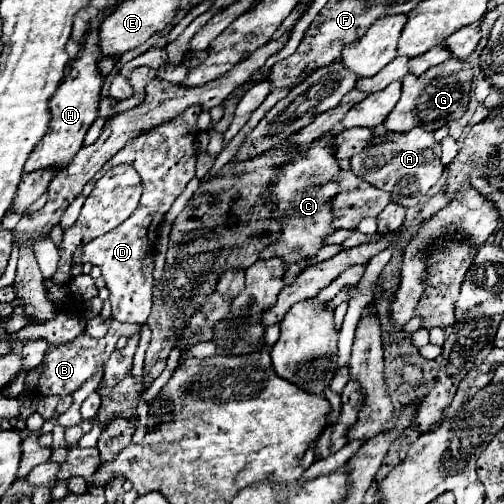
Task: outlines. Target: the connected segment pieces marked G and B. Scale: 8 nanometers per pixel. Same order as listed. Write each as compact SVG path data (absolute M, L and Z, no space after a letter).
M450 58L438 66L428 68L422 76L406 74L402 78L402 98L388 114L388 124L384 126L392 132L412 130L412 126L424 126L424 130L438 130L448 122L460 120L466 112L470 100L470 84L472 84L472 66L468 62Z
M112 320L110 324L110 330L104 338L92 338L88 334L80 334L76 336L70 344L66 346L50 346L42 358L42 372L40 372L40 378L38 378L38 384L34 386L34 392L40 394L40 396L66 396L66 394L72 394L76 392L94 372L94 368L98 364L104 364L108 360L108 356L114 352L116 348L116 340L120 336L132 336L140 330L140 326L136 324L124 324L124 322L116 322Z

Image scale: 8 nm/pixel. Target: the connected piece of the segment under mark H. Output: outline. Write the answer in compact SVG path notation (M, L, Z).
M112 6L104 8L98 14L98 18L90 20L92 26L88 28L88 36L84 36L84 40L82 40L82 48L80 48L76 60L70 62L70 72L60 82L56 94L52 94L52 98L48 100L50 126L46 130L44 138L34 146L32 154L28 156L28 160L24 164L24 172L34 172L34 170L42 170L42 168L52 168L52 166L66 168L72 162L72 158L78 154L78 150L82 148L82 142L84 142L88 128L98 118L100 90L104 84L104 76L98 70L98 60L102 56L100 46L98 46L98 28L110 12L112 12Z

